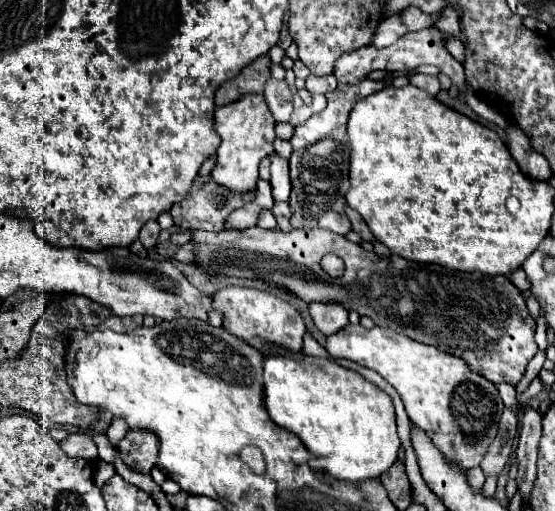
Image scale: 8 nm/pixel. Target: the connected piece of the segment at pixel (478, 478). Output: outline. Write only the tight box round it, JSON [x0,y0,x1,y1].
[465,467,485,492]

